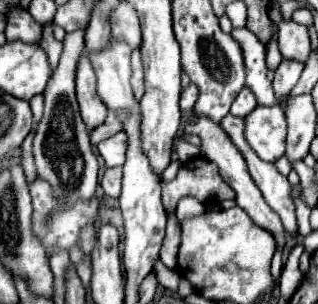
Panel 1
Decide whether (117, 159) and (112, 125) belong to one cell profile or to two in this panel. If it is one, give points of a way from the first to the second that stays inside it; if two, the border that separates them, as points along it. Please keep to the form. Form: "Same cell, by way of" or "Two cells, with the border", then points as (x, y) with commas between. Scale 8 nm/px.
Two cells, with the border (96, 148), (102, 140), (105, 140), (106, 138), (109, 138), (110, 136), (113, 136), (114, 134), (123, 131)

